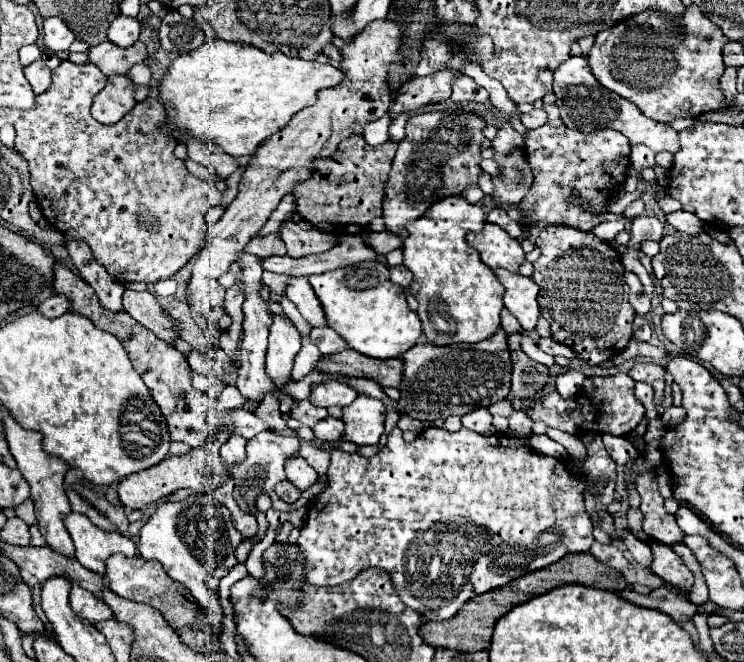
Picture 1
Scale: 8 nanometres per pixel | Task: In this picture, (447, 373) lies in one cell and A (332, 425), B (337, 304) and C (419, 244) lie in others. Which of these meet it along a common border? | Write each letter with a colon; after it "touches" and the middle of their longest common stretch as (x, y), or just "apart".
A: apart
B: touches (410, 348)
C: touches (459, 341)

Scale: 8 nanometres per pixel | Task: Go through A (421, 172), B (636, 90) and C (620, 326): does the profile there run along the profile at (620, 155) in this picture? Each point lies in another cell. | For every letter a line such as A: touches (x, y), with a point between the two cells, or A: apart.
A: apart
B: apart
C: touches (567, 226)

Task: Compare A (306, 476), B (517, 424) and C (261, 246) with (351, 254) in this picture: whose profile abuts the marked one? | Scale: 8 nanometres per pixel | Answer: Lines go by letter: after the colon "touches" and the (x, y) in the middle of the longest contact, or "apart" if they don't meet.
A: apart
B: apart
C: touches (274, 255)

